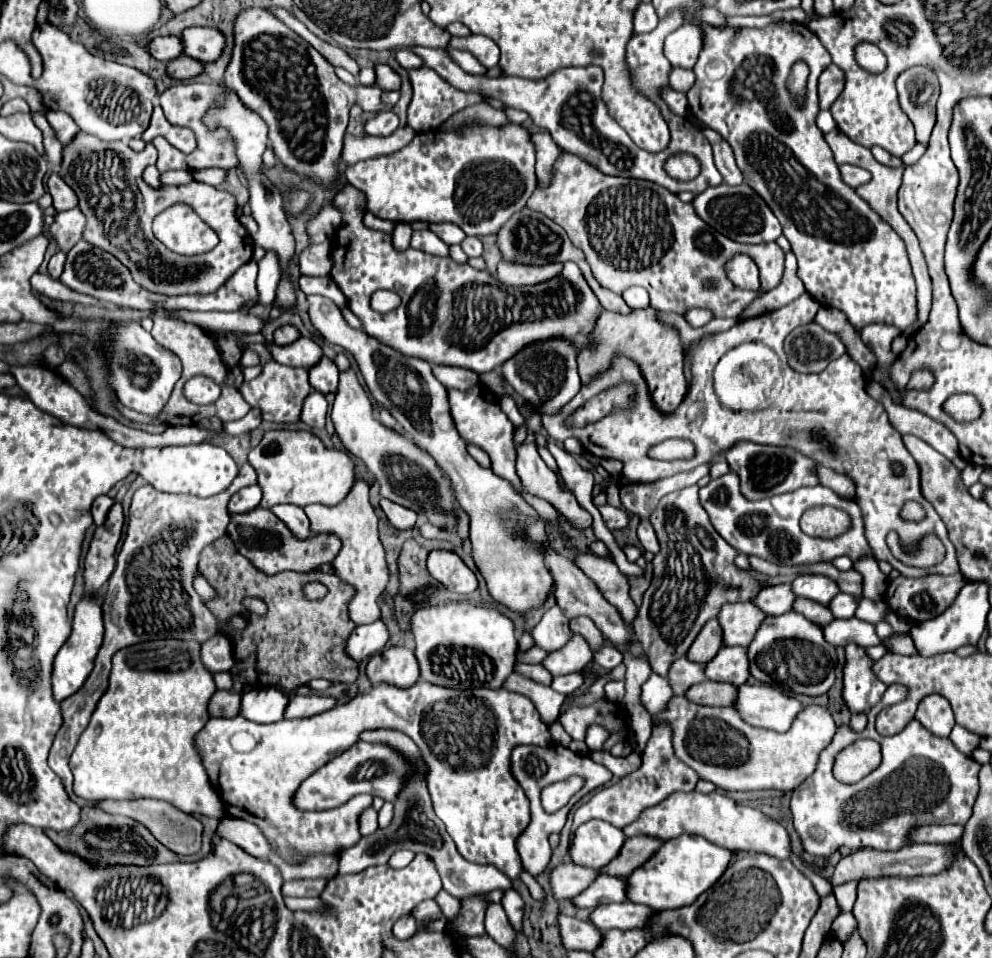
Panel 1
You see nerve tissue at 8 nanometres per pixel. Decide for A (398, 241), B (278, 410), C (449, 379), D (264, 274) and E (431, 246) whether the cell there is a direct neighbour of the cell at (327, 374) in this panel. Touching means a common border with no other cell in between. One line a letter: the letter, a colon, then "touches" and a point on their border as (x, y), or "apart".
A: apart
B: touches (309, 380)
C: apart
D: apart
E: apart

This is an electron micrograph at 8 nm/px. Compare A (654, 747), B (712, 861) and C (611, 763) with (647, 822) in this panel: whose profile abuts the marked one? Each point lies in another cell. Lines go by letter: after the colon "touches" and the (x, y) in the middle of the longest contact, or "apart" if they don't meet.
A: touches (657, 804)
B: touches (701, 837)
C: apart

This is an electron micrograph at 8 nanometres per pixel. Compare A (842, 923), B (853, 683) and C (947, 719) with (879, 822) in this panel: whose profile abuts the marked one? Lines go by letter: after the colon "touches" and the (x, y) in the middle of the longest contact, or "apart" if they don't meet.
A: apart
B: touches (879, 700)
C: touches (929, 730)

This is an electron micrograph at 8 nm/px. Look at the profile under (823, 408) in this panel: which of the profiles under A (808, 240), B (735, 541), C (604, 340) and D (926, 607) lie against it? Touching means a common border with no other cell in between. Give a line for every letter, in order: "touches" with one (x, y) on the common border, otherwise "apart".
A: touches (813, 298)
B: touches (862, 525)
C: touches (644, 380)
D: touches (929, 574)

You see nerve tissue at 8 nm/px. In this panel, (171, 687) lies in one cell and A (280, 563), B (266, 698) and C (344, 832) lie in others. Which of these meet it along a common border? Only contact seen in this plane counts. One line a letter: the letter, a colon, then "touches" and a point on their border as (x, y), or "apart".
A: apart
B: apart
C: touches (205, 768)

